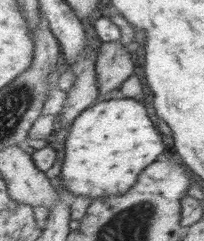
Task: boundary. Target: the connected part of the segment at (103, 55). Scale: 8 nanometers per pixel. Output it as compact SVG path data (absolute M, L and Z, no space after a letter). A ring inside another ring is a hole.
M120 42L101 43L95 62L97 89L100 96L119 89L122 82L132 76L134 63L131 54Z

